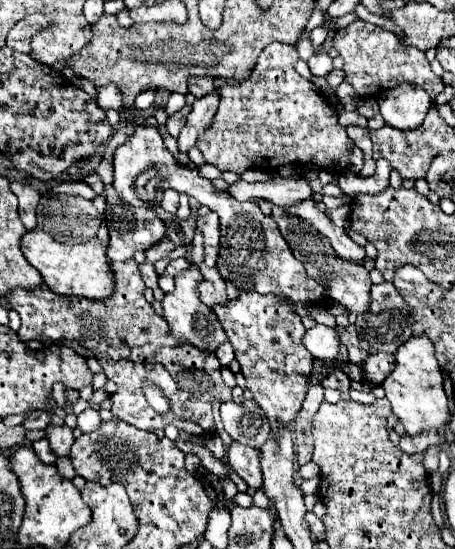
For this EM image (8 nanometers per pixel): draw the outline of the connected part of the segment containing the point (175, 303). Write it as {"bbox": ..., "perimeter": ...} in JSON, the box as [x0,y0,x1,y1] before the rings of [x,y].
{"bbox":[162,266,226,352],"perimeter":[[[190,266],[182,272],[176,272],[174,280],[176,280],[176,288],[172,294],[166,294],[162,298],[162,310],[164,310],[164,318],[166,322],[172,326],[172,334],[174,338],[180,338],[180,340],[186,340],[186,342],[192,342],[194,346],[200,346],[202,350],[208,350],[208,352],[214,352],[218,344],[226,342],[226,334],[216,318],[216,314],[204,306],[200,302],[200,296],[198,296],[198,282],[202,280],[202,272],[198,266]]]}

